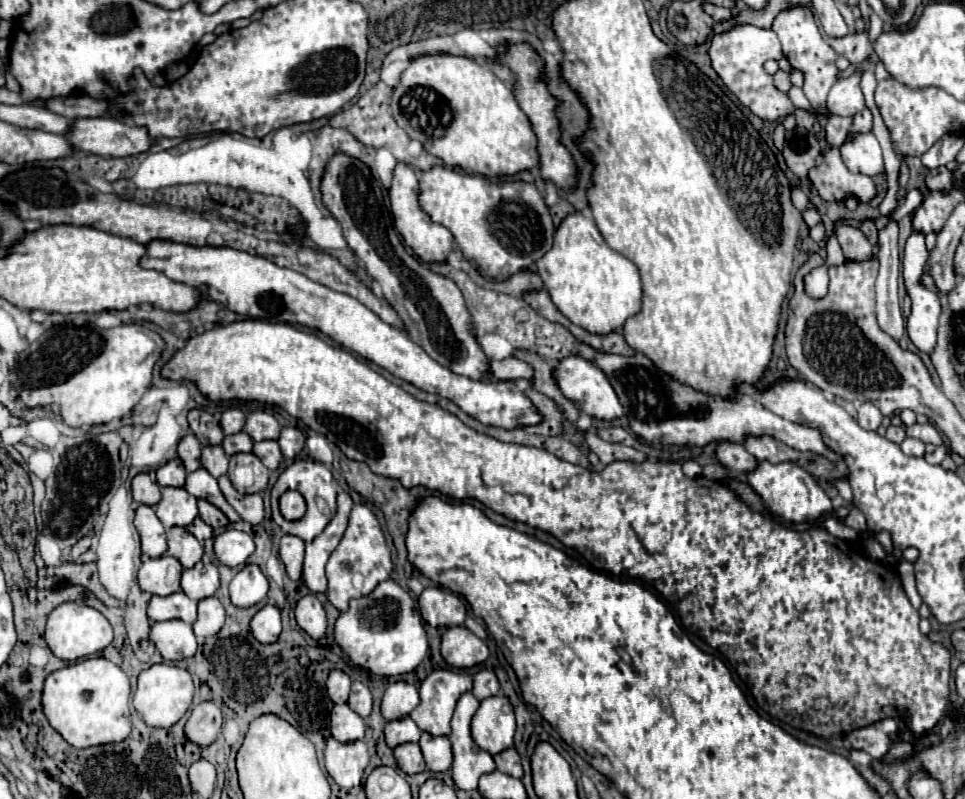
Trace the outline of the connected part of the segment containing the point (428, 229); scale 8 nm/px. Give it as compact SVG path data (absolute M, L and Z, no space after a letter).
M398 163L390 187L390 203L392 203L392 215L394 215L394 225L398 233L402 235L404 243L424 261L424 263L444 263L454 249L454 237L452 233L444 227L434 223L420 207L418 207L418 173L404 165Z

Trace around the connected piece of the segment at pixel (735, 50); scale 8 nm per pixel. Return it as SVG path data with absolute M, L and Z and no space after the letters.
M748 23L748 25L736 25L726 33L714 33L710 37L708 55L710 55L714 71L724 81L724 85L740 99L742 105L746 105L764 123L776 123L796 111L788 93L776 89L772 75L766 73L764 69L764 63L768 59L782 57L780 41L772 29L760 29Z

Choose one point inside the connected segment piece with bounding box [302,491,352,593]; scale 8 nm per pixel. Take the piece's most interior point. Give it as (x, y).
(317, 553)

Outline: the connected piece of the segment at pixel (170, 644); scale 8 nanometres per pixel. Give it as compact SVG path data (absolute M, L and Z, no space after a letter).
M172 619L154 623L150 639L166 661L182 661L196 653L196 637L192 633L192 625L184 621Z

